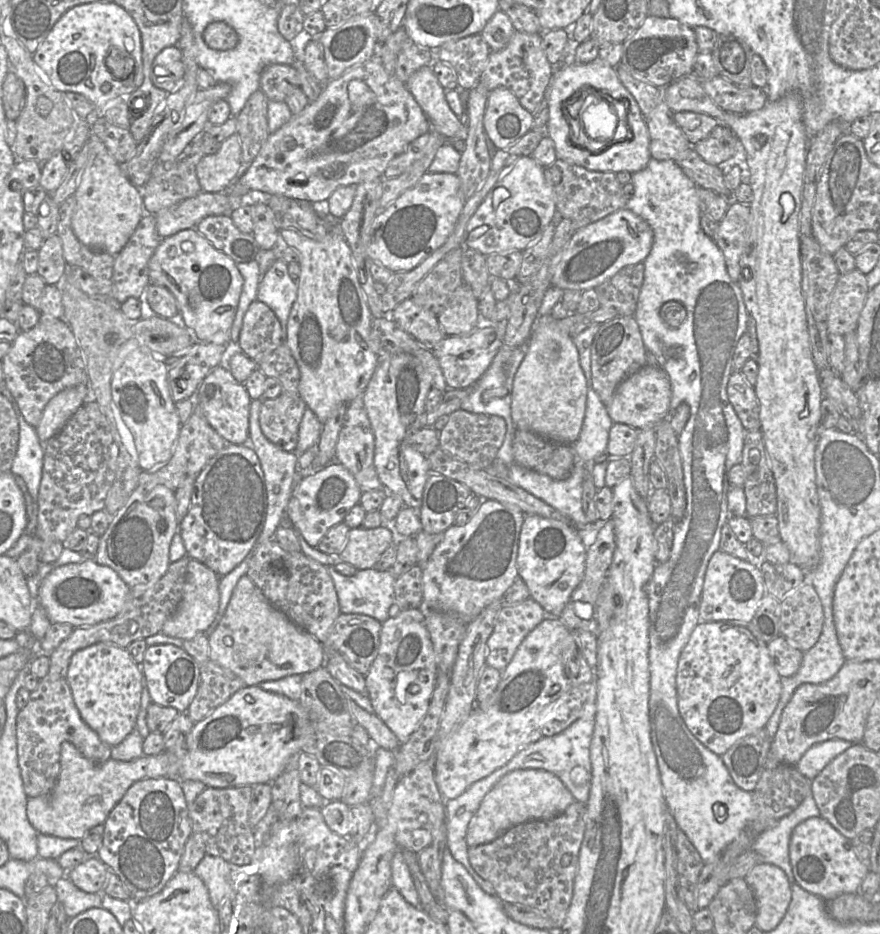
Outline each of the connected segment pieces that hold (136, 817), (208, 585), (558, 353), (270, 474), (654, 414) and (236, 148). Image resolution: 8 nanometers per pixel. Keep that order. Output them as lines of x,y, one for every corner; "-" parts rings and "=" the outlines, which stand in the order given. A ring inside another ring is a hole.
169,778
143,779
129,787
104,822
99,859
112,870
130,892
132,902
139,902
159,893
179,869
185,845
192,834
181,782
=
190,559
182,600
176,612
164,623
161,633
182,640
203,634
214,621
220,604
220,576
196,559
=
550,314
533,323
527,350
513,381
511,418
516,429
531,431
551,441
573,444
579,437
586,410
587,385
573,340
563,333
=
262,399
252,400
249,412
249,445
257,454
264,473
265,485
267,491
267,513
265,523
256,544
263,544
273,539
275,532
280,525
283,525
283,517
286,515
286,508
289,503
292,491
298,483
298,457
294,452
288,452
280,449
271,443
263,434
259,414
=
645,365
618,385
606,410
613,423
626,424
636,430
655,428
669,418
671,395
670,380
664,369
=
237,134
227,137
219,150
196,164
198,183
205,192
222,192
242,173
241,144

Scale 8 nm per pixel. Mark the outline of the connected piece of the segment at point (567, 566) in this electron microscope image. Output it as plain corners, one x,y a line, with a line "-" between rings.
525,515
517,554
518,576
526,583
531,599
549,615
559,618
585,574
587,549
574,524

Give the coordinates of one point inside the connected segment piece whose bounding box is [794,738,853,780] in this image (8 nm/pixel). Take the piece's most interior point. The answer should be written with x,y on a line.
817,757

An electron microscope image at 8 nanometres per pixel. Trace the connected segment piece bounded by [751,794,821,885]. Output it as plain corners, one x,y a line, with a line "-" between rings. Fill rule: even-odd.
808,794
792,813
765,830
754,841
751,849
757,853
758,862
774,864
781,868
791,885
795,880
789,857
789,844
792,832
801,822
810,817
820,815
813,795

